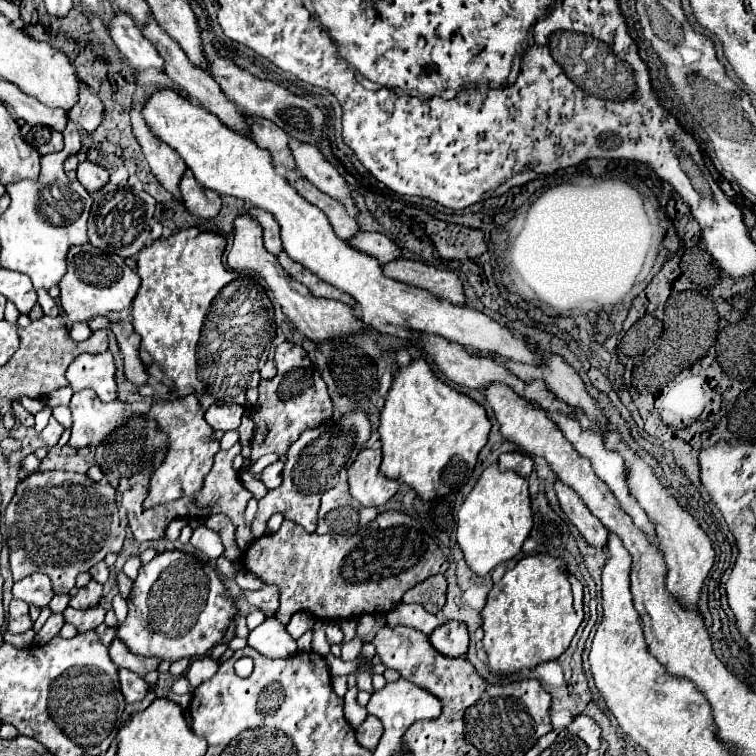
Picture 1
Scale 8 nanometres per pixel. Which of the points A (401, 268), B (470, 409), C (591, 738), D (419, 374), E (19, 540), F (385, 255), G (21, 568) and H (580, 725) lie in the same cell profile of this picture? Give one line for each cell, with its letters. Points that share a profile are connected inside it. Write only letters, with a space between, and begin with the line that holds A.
A
B D
C H
E G
F

